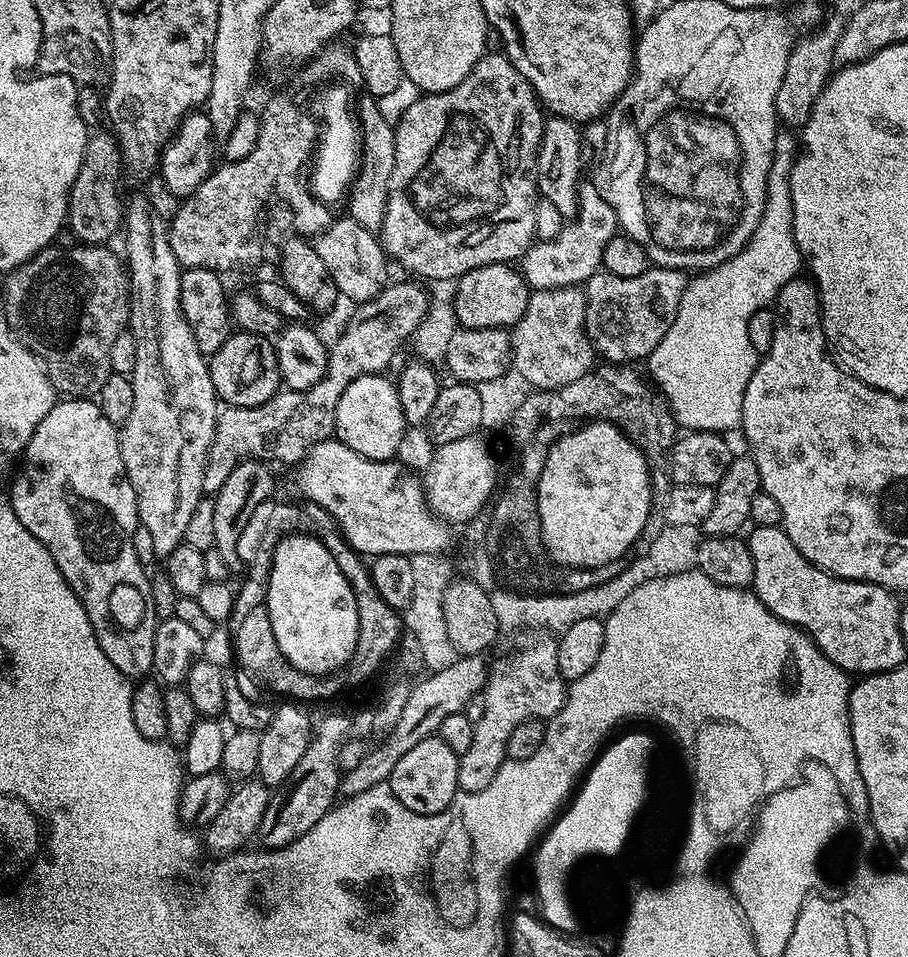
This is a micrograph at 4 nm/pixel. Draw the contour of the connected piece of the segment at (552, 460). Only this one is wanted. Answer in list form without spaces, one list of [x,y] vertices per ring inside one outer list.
[[[589,420],[565,431],[554,441],[538,482],[537,514],[541,540],[550,554],[565,569],[604,568],[619,556],[633,551],[642,526],[652,509],[652,483],[641,448],[617,424],[609,420]]]

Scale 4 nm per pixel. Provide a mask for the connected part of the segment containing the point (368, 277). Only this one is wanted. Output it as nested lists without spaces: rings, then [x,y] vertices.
[[[344,214],[342,218],[333,219],[332,223],[315,237],[318,258],[322,258],[326,270],[330,270],[330,278],[334,278],[334,286],[338,286],[341,297],[346,301],[353,300],[353,305],[365,304],[374,299],[389,283],[388,267],[390,261],[384,254],[377,233],[366,226],[358,226],[352,217]]]

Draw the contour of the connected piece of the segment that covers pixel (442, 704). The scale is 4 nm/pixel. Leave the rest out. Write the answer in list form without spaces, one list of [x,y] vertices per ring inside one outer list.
[[[483,655],[479,656],[460,656],[452,665],[445,669],[438,670],[425,675],[425,680],[421,684],[412,684],[406,707],[398,717],[398,723],[394,725],[394,730],[390,730],[388,735],[379,741],[377,746],[369,747],[366,758],[354,766],[354,770],[344,772],[340,777],[339,795],[344,798],[351,798],[370,790],[374,786],[383,784],[390,778],[398,758],[410,750],[410,746],[418,746],[428,736],[439,733],[442,721],[449,714],[465,711],[469,706],[468,699],[471,696],[479,697],[488,680],[489,661]]]

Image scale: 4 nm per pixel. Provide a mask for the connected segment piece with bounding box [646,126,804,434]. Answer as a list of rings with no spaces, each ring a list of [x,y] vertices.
[[[787,126],[781,127],[774,140],[772,164],[767,178],[766,206],[746,248],[739,251],[734,258],[695,275],[689,281],[683,290],[674,322],[663,335],[662,341],[646,358],[646,365],[648,364],[651,374],[649,377],[663,393],[681,429],[724,434],[727,433],[726,430],[740,428],[746,386],[749,385],[760,361],[760,354],[750,343],[749,320],[758,309],[769,308],[775,303],[783,286],[797,279],[804,264],[797,242],[794,241],[793,199],[790,197],[789,184],[789,174],[793,170],[798,152],[797,133]]]

